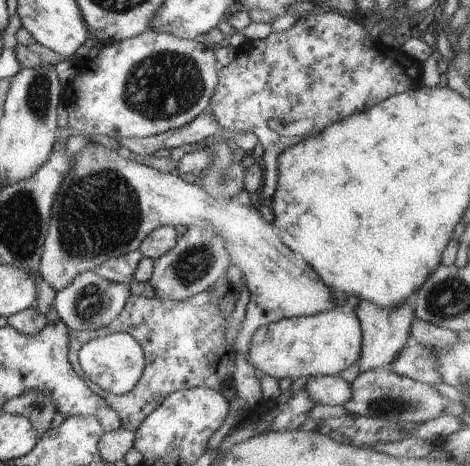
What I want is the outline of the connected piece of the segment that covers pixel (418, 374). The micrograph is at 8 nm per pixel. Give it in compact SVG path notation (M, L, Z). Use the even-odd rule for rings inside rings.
M411 341L386 368L403 377L432 387L442 383L439 364L432 348Z

